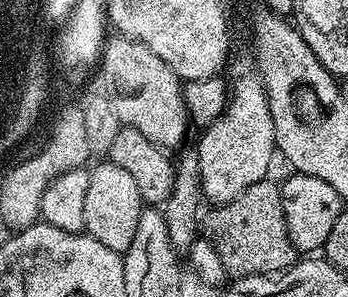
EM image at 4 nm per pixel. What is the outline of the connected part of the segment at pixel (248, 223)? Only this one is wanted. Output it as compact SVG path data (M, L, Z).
M270 181L252 184L236 200L215 205L207 218L205 215L204 236L216 248L227 275L243 278L249 274L273 274L299 261L300 251L292 244L284 220L281 185Z

